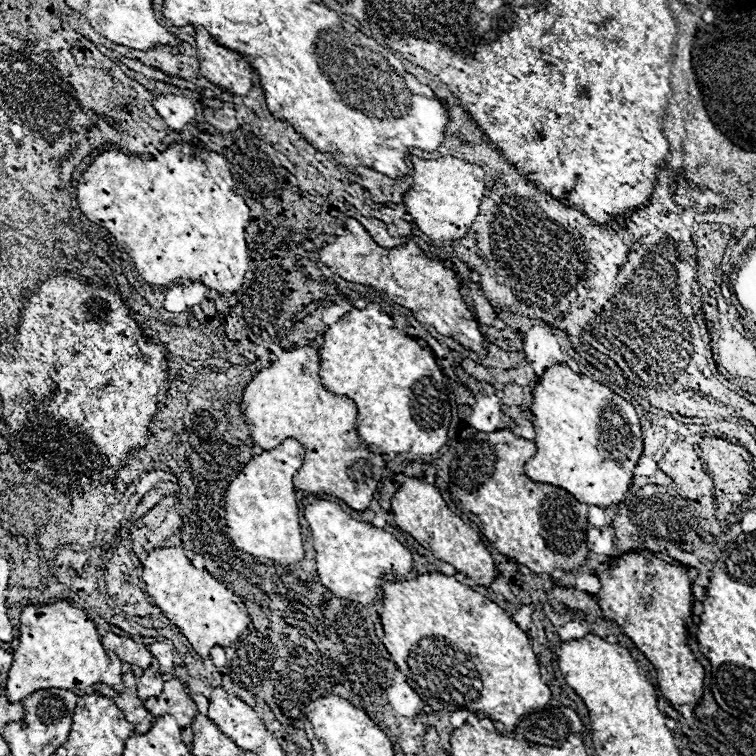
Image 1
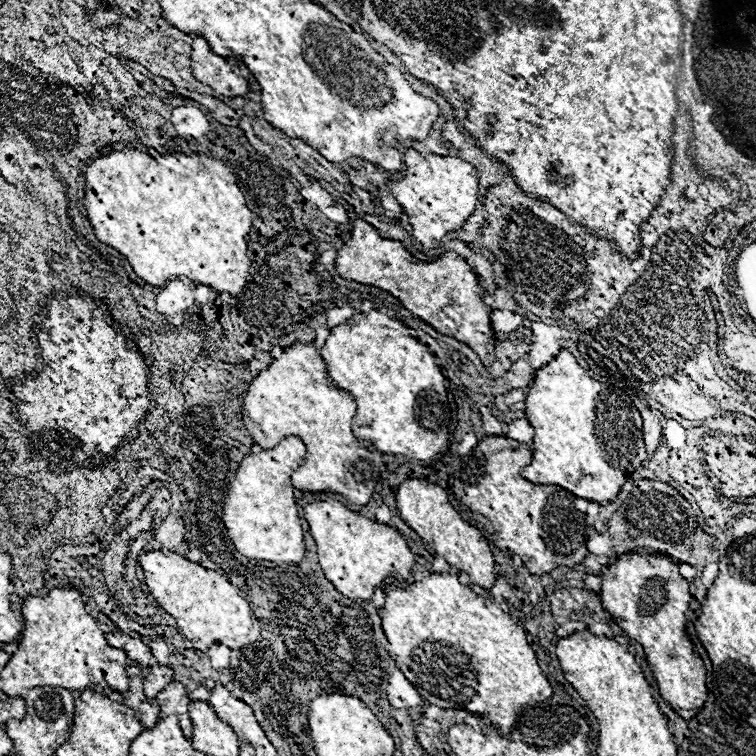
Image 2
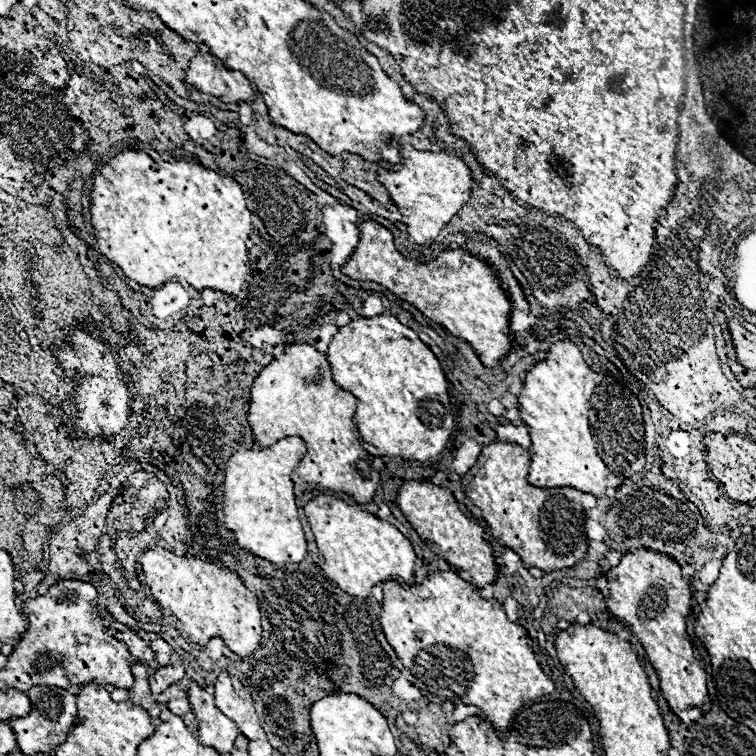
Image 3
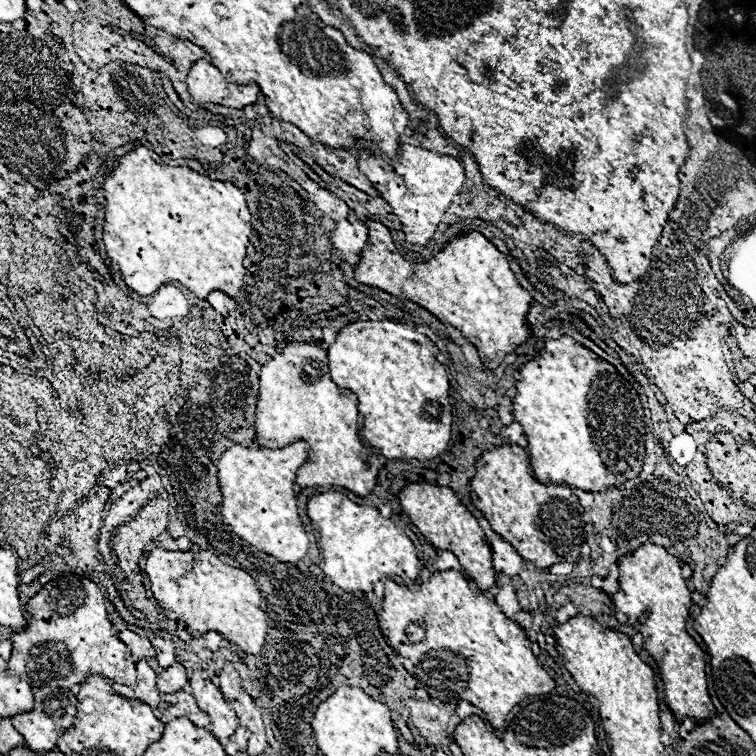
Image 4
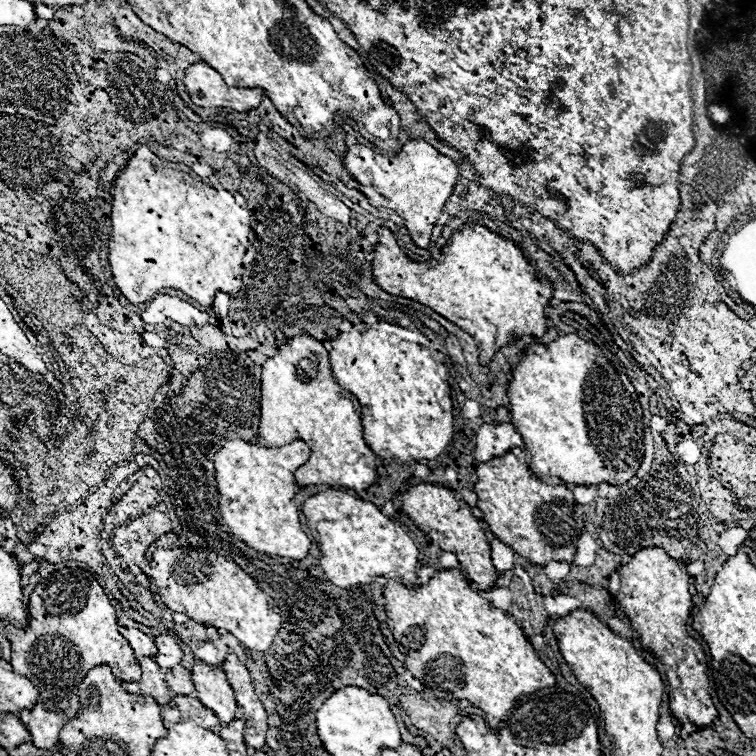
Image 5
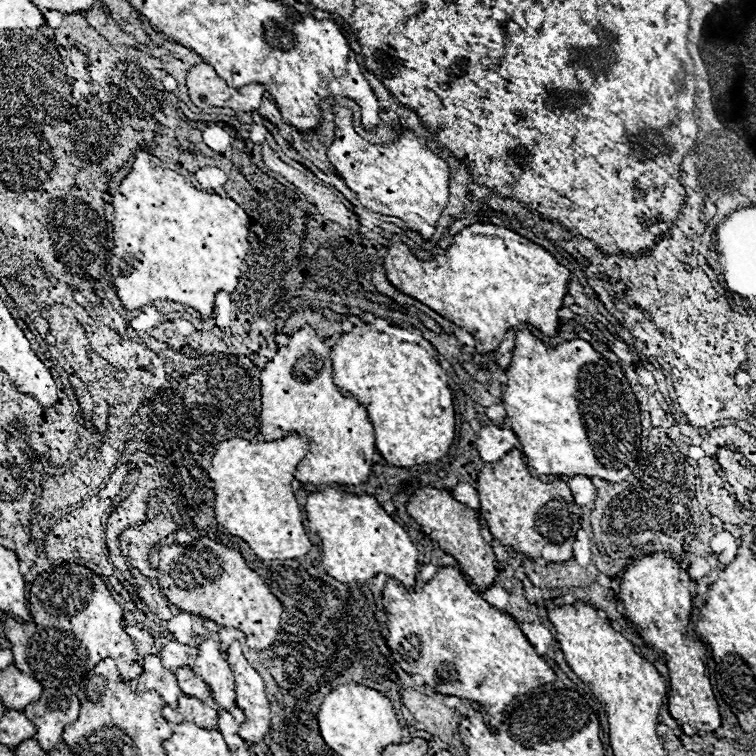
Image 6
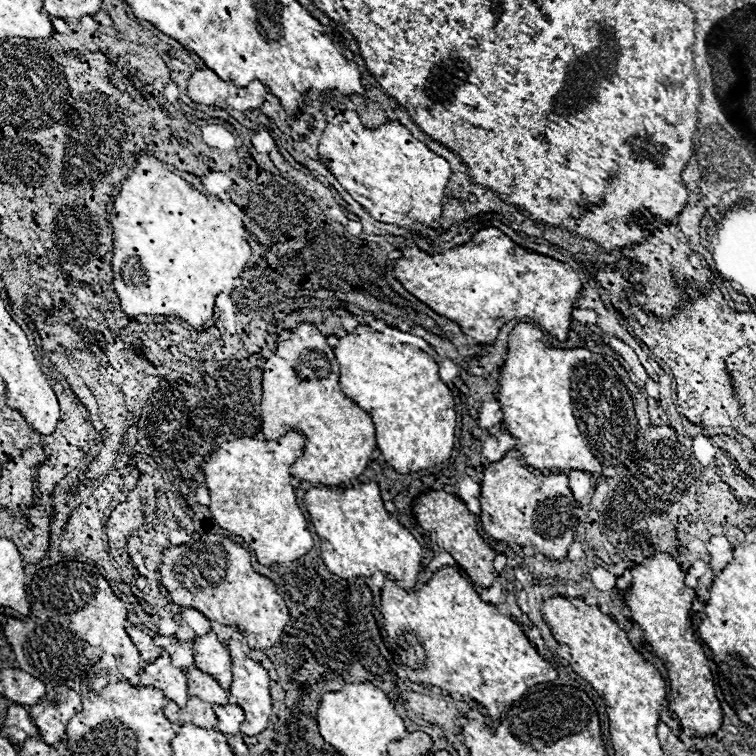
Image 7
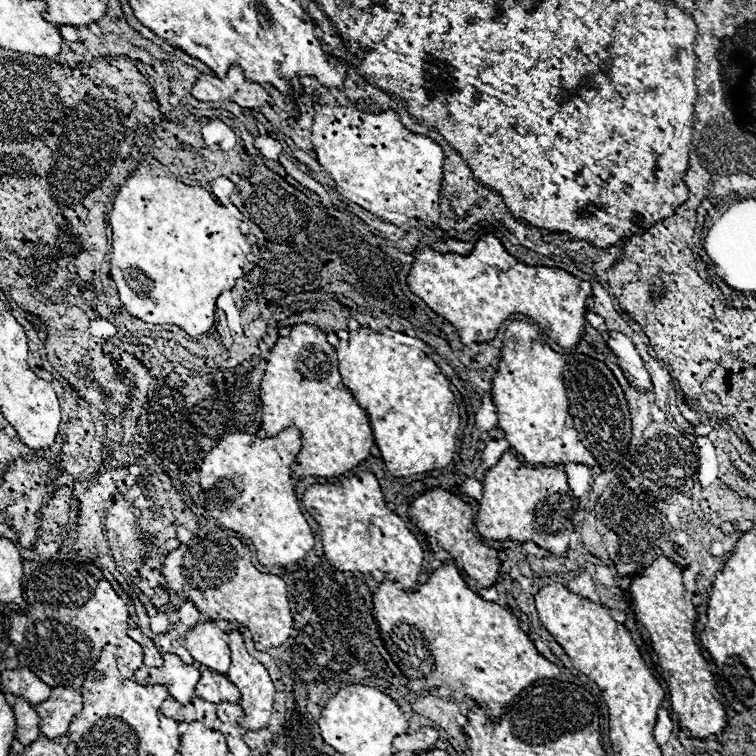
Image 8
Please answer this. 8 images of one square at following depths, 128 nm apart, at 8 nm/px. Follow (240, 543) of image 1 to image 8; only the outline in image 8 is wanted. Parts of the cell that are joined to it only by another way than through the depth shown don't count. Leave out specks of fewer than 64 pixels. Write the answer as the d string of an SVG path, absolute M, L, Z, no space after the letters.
M290 426L284 428L278 436L272 438L258 438L256 434L246 434L246 432L236 432L220 440L204 458L204 464L200 468L200 486L204 492L212 492L216 484L236 484L236 500L208 500L208 514L216 518L224 528L240 532L246 536L254 548L258 562L262 566L274 566L274 564L292 564L300 558L306 556L306 552L312 550L314 546L314 534L308 526L308 522L302 516L302 510L298 506L298 498L294 494L294 478L290 472L292 460L300 452L300 432Z

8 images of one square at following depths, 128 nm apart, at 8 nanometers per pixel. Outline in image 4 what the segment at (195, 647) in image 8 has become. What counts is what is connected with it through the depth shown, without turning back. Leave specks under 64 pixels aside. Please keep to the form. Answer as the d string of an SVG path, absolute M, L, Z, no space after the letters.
M194 670L190 674L190 692L196 698L198 708L204 708L204 712L208 712L210 722L212 722L210 732L214 736L220 736L220 742L224 744L238 726L238 716L234 708L224 698L218 684L202 676L202 670Z

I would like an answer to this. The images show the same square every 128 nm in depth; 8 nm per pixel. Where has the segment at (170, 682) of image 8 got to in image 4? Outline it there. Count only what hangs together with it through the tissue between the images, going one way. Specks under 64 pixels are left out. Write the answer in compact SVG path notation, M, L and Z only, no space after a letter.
M138 660L136 670L138 670L138 682L132 688L134 690L132 696L138 698L138 700L146 700L146 704L152 706L152 708L162 710L166 704L162 700L162 694L156 688L156 678L158 678L156 672L148 666L146 660Z

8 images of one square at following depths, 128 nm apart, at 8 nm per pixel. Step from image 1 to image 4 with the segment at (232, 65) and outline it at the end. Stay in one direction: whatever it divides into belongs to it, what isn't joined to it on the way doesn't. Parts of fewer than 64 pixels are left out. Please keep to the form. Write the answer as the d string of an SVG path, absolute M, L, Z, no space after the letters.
M198 60L194 62L194 66L190 68L188 76L186 76L186 84L188 84L188 92L190 96L204 104L222 104L222 106L230 106L230 108L244 108L256 102L258 98L258 84L246 84L246 86L238 86L238 84L228 84L224 80L224 76L220 74L220 70L216 66L212 66L206 60Z

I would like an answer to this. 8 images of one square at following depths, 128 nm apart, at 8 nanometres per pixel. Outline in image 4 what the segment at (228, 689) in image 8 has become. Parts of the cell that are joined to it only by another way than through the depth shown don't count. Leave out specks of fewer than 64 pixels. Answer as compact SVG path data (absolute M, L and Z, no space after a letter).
M174 662L172 666L164 668L158 674L158 688L164 694L178 692L178 690L186 690L188 688L188 674L186 674L184 666L180 662Z

